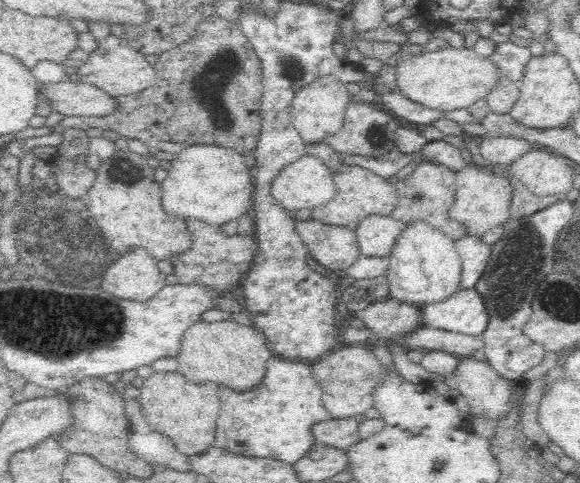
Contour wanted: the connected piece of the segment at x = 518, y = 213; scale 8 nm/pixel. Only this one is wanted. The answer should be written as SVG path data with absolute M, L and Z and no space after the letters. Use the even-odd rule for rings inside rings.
M490 168L490 170L492 170L496 174L508 175L508 177L509 177L510 184L512 185L512 200L510 201L510 206L509 206L509 218L510 219L520 219L522 217L527 217L528 215L531 215L533 212L536 212L536 211L548 208L549 206L552 206L552 203L555 203L558 200L558 198L556 198L554 196L543 196L543 197L541 197L540 195L537 195L536 193L533 193L531 190L528 190L528 188L526 188L520 181L518 181L518 179L515 179L514 177L509 176L509 174L507 174L506 170L498 169L498 168Z

